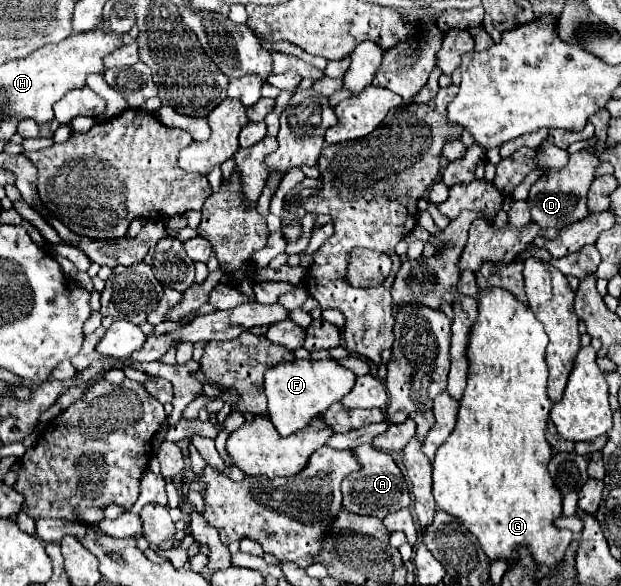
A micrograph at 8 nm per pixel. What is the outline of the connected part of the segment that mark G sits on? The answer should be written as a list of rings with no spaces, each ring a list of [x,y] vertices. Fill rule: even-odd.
[[[493,287],[479,297],[479,319],[473,325],[467,349],[469,379],[459,403],[457,425],[449,439],[437,449],[433,461],[433,495],[437,509],[457,517],[459,523],[479,539],[489,561],[517,561],[517,549],[525,547],[539,567],[553,569],[563,561],[573,533],[553,523],[563,515],[563,495],[555,489],[547,471],[553,451],[545,439],[545,431],[553,403],[549,403],[547,397],[545,347],[547,335],[541,323],[531,315],[529,307],[509,295],[509,291]]]

